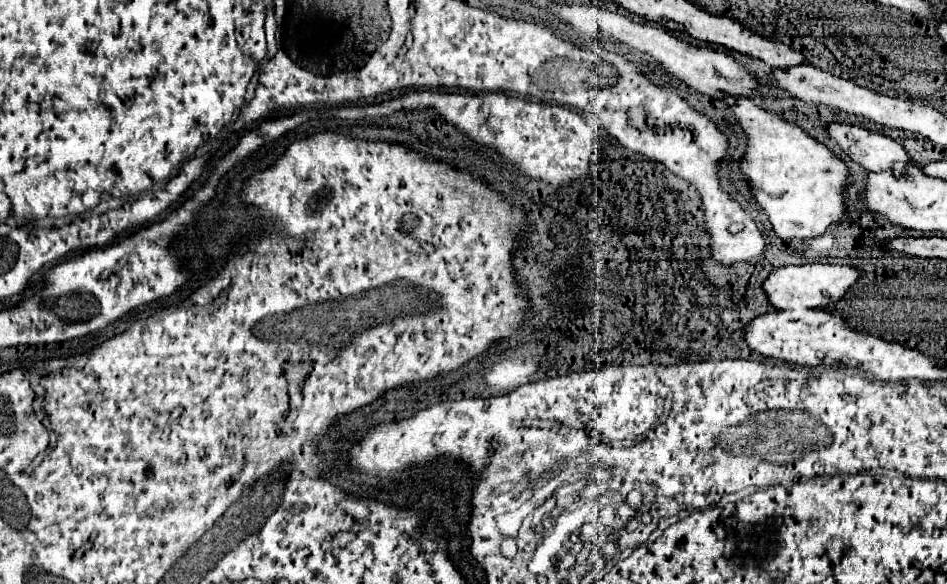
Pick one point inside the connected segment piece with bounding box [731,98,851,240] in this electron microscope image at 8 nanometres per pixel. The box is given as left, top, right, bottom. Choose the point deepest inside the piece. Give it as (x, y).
(799, 182)

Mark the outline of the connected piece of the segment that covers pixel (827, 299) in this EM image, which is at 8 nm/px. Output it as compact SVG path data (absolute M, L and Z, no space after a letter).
M805 264L805 266L785 266L771 272L765 280L763 290L769 302L779 310L797 310L797 308L823 308L831 302L841 300L851 286L861 278L863 270L849 264Z

